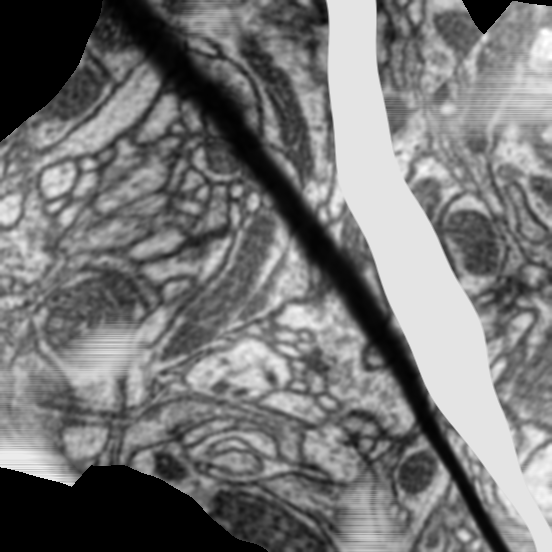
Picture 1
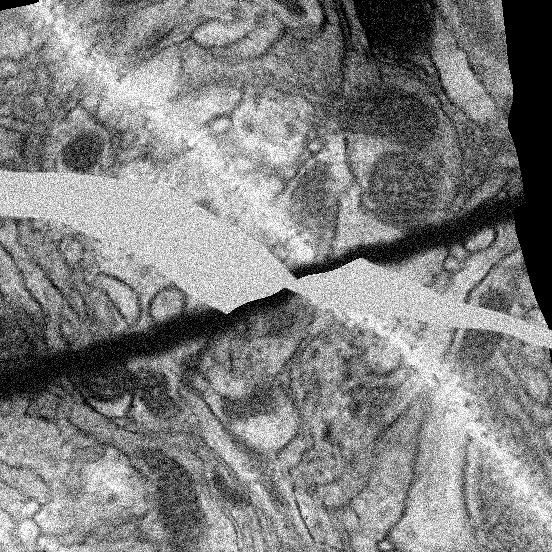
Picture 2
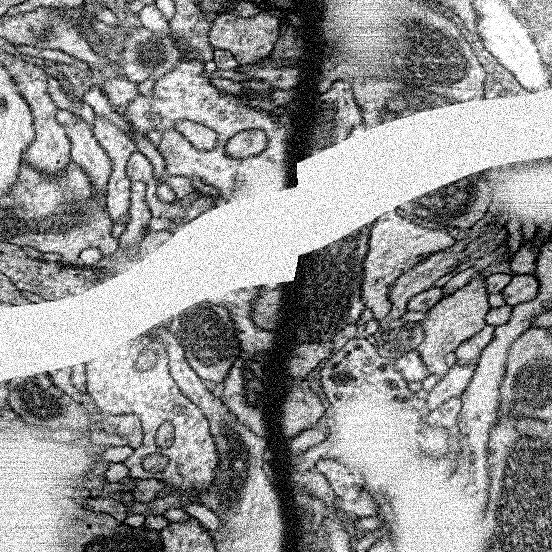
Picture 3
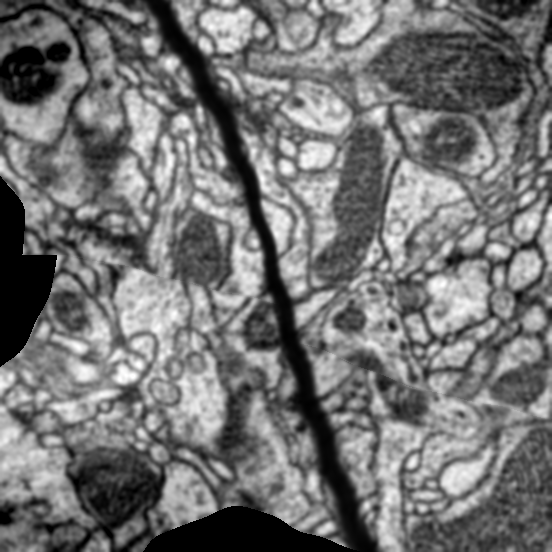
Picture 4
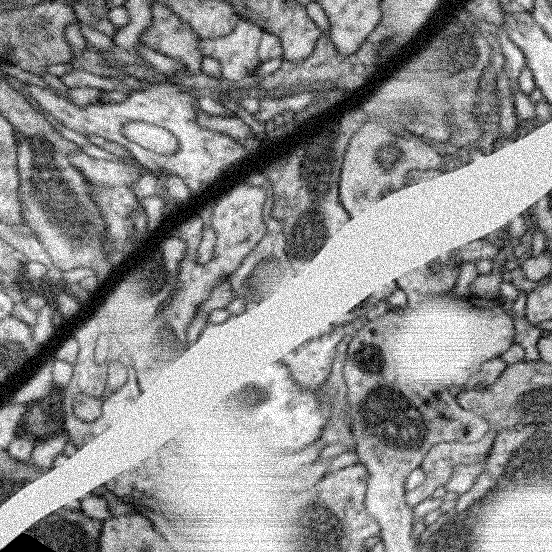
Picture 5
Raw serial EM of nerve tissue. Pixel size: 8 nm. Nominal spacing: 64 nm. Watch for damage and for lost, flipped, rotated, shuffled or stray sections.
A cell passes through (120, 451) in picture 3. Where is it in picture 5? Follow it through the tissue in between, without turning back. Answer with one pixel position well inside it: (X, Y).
(40, 384)

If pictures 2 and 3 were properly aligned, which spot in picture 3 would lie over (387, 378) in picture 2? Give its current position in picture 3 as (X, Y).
(416, 385)

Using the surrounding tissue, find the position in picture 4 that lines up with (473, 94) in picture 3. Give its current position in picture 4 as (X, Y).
(517, 114)

